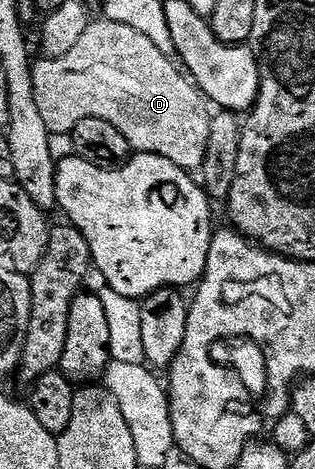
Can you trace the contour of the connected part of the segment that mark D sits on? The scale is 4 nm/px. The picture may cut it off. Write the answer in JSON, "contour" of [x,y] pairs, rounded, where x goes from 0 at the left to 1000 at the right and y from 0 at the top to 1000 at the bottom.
{"contour":[[[302,41],[219,117],[133,128],[108,132],[105,186],[159,284],[222,284],[257,254],[333,254],[410,296],[419,320],[511,330],[597,365],[638,360],[676,247],[663,217],[603,162],[448,66]]]}

